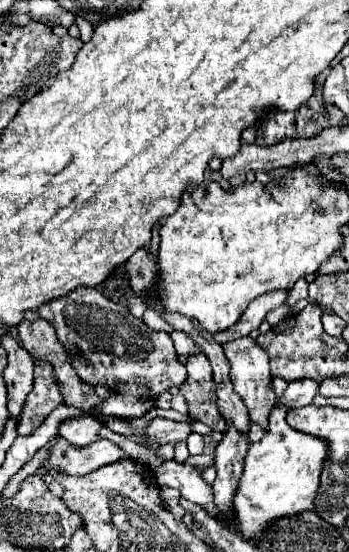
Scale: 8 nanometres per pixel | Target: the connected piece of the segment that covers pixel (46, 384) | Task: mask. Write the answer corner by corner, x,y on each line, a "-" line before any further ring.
36,362
34,388
26,398
20,422
16,426
18,434
30,434
60,404
62,404
62,394
58,390
58,384
54,382
50,366
46,366
46,362

